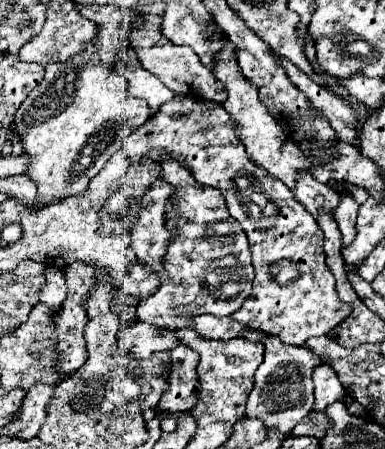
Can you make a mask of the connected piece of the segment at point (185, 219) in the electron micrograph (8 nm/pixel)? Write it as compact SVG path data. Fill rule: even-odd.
M165 154L157 162L161 166L161 178L175 188L165 212L165 226L173 234L173 240L163 258L167 280L151 298L137 306L137 320L169 328L185 328L189 326L189 318L197 314L229 316L241 306L243 298L251 294L253 266L245 232L241 226L225 224L235 220L225 210L221 194L211 186L199 184L181 160Z

